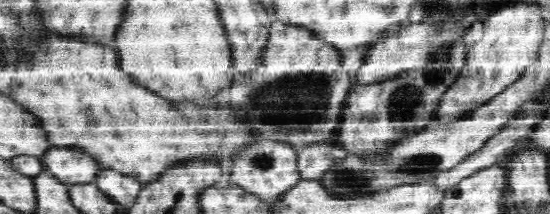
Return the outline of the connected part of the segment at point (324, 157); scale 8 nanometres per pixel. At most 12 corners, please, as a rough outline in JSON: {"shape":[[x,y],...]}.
{"shape":[[308,144],[299,148],[302,180],[322,179],[342,146]]}

